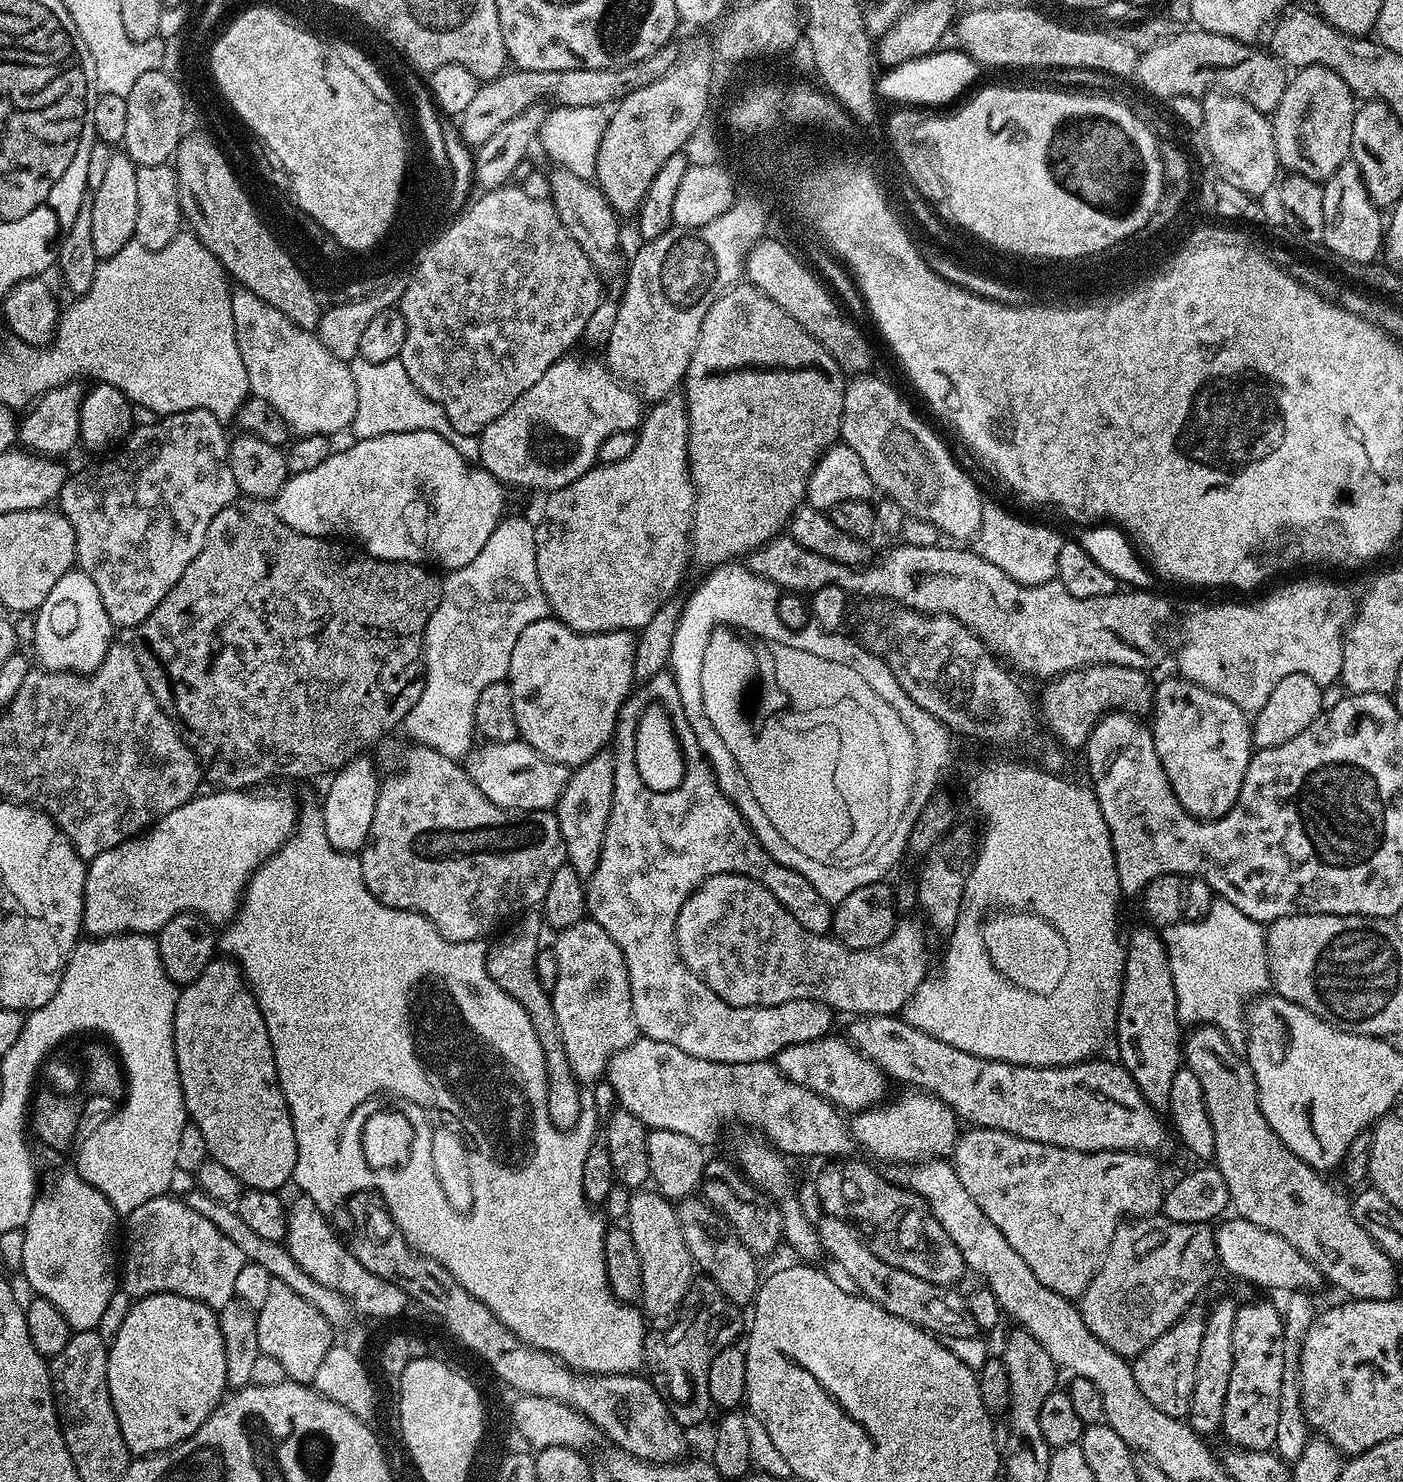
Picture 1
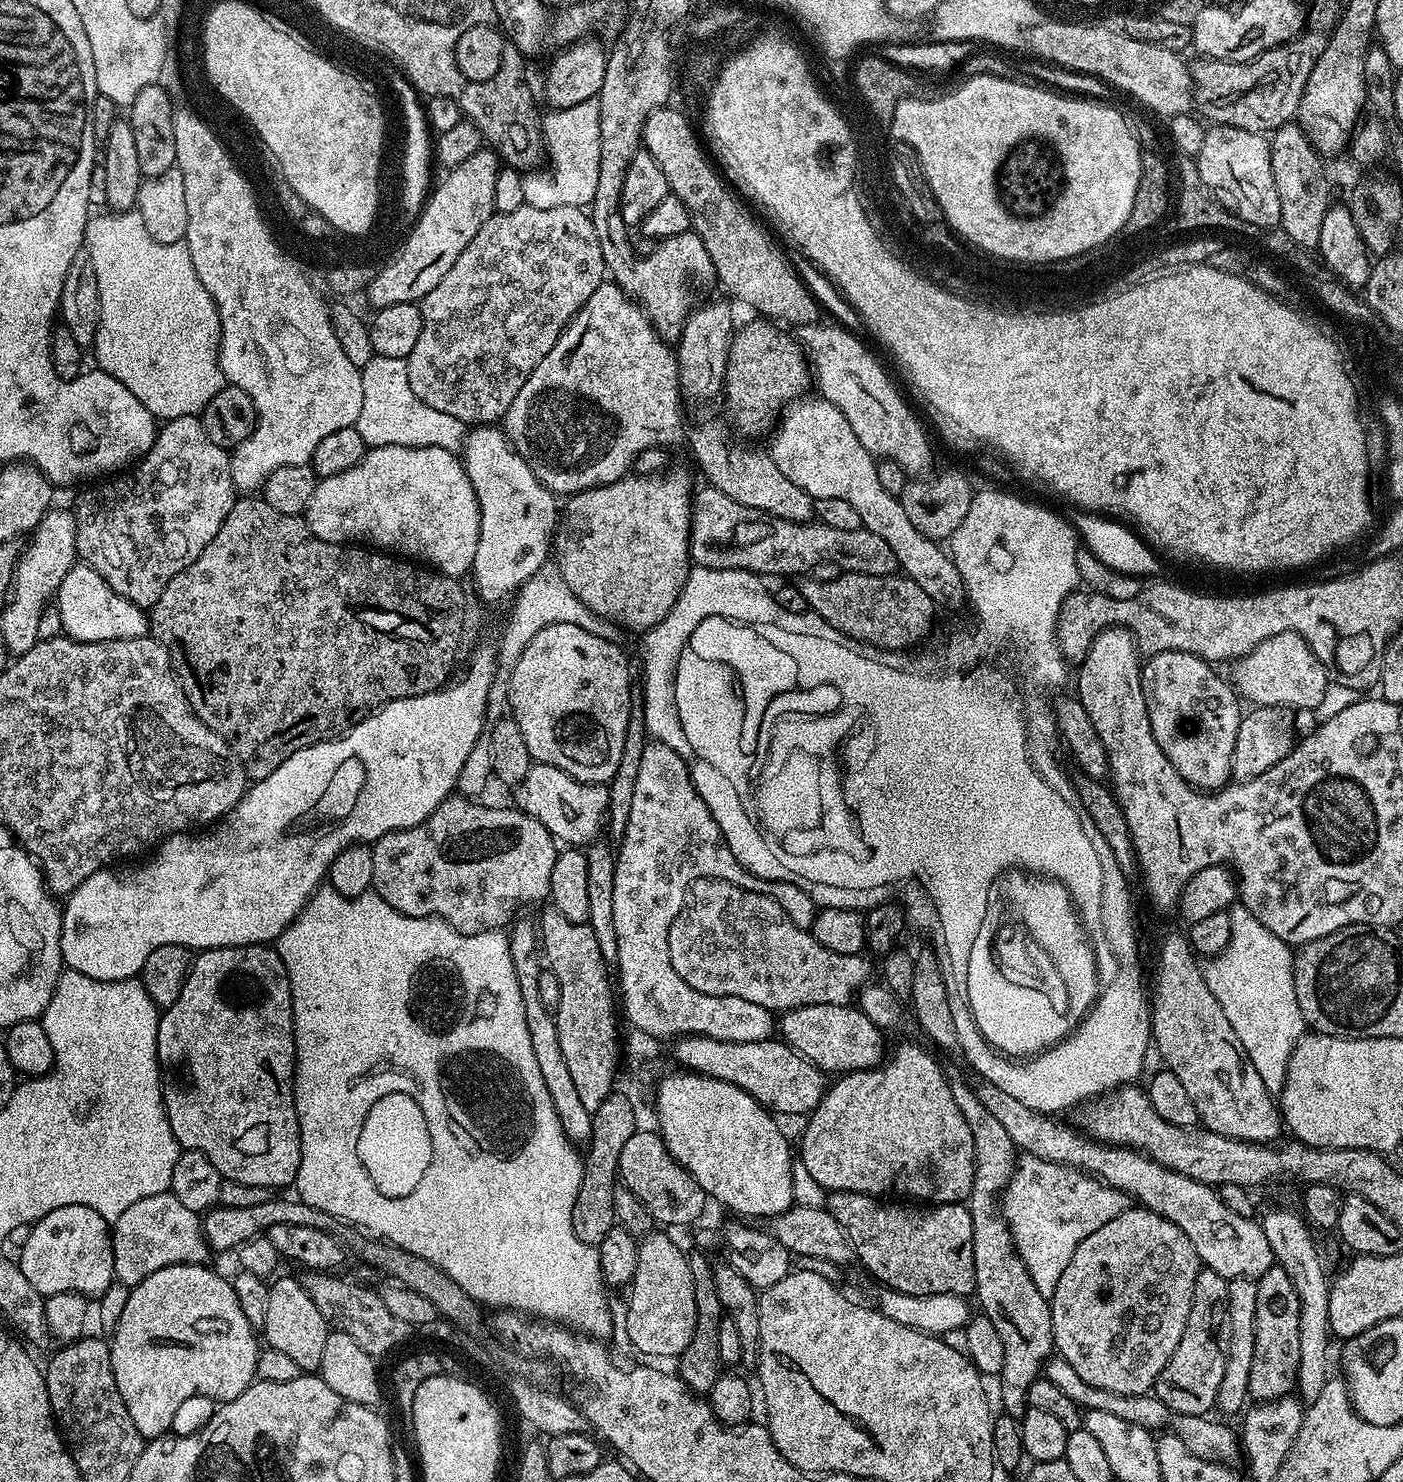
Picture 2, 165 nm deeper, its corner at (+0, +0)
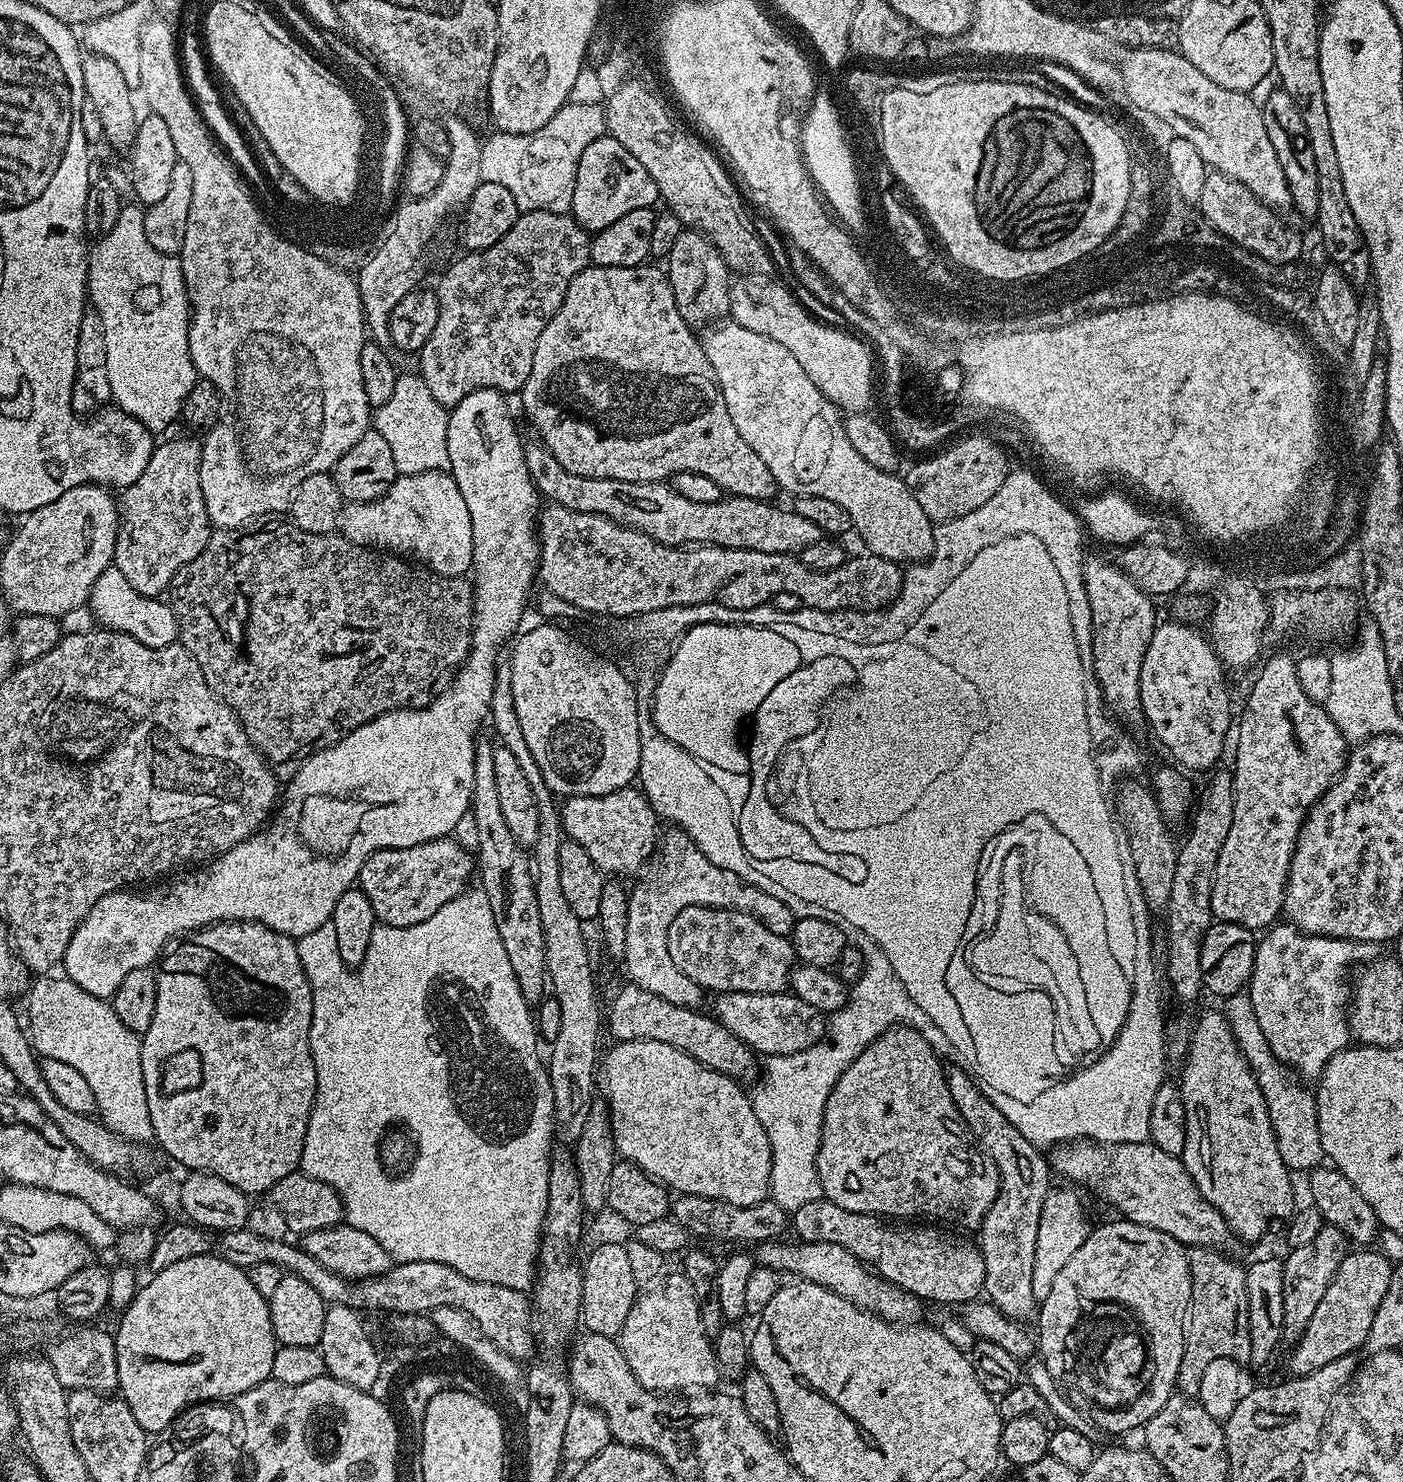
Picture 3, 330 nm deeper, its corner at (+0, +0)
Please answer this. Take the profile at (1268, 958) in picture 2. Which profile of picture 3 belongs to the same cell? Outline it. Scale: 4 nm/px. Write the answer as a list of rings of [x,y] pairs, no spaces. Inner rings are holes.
[[[1246,994],[1227,997],[1226,1015],[1234,1038],[1246,1058],[1252,1071],[1256,1073],[1256,1081],[1262,1090],[1262,1098],[1266,1098],[1268,1119],[1266,1123],[1274,1130],[1274,1138],[1278,1142],[1278,1154],[1282,1154],[1282,1162],[1289,1173],[1307,1174],[1313,1168],[1321,1167],[1326,1157],[1322,1150],[1322,1138],[1318,1134],[1318,1110],[1316,1097],[1311,1091],[1303,1088],[1295,1072],[1283,1064],[1270,1050],[1266,1042],[1266,1034],[1258,1026],[1258,1018],[1254,1018],[1254,1006]]]

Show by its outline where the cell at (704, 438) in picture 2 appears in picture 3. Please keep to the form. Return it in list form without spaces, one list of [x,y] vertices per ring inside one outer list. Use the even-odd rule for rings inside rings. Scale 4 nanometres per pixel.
[[[651,263],[638,264],[634,268],[626,266],[606,266],[597,268],[589,266],[583,268],[570,282],[566,298],[562,306],[546,322],[546,330],[538,337],[538,346],[534,346],[534,362],[530,366],[530,378],[526,378],[522,389],[524,396],[524,412],[528,415],[530,423],[536,427],[539,443],[544,444],[554,458],[570,474],[578,474],[586,478],[610,478],[618,482],[646,482],[654,484],[667,481],[679,472],[693,472],[706,474],[725,494],[745,496],[751,500],[771,501],[772,495],[778,492],[778,485],[774,474],[766,467],[766,462],[746,446],[746,438],[738,434],[738,426],[730,418],[730,410],[726,410],[726,402],[722,398],[722,390],[716,381],[714,366],[710,366],[710,358],[706,358],[704,345],[699,335],[695,336],[693,325],[688,324],[678,314],[678,306],[674,302],[674,290],[670,286],[667,275],[656,268],[651,268]]]

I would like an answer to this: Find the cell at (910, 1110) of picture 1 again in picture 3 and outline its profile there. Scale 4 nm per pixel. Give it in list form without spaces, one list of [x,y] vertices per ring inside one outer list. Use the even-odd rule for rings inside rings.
[[[893,1026],[882,1033],[873,1044],[866,1044],[862,1054],[846,1066],[842,1078],[830,1090],[830,1098],[826,1098],[826,1110],[822,1118],[822,1142],[818,1146],[818,1178],[822,1182],[823,1199],[834,1202],[834,1206],[842,1206],[842,1210],[869,1212],[881,1218],[904,1218],[900,1216],[925,1216],[925,1221],[939,1222],[944,1226],[957,1224],[960,1228],[979,1229],[980,1223],[986,1218],[986,1210],[998,1198],[1000,1193],[1000,1175],[988,1157],[984,1155],[979,1143],[972,1139],[968,1131],[968,1123],[962,1118],[958,1106],[954,1106],[954,1098],[950,1098],[950,1086],[945,1065],[940,1065],[936,1057],[937,1049],[924,1037],[919,1028],[911,1026]]]

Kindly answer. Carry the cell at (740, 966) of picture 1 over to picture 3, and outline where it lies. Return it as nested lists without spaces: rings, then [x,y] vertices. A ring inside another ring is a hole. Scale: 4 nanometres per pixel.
[[[686,906],[670,922],[668,945],[674,966],[712,994],[783,992],[789,987],[792,969],[798,963],[789,937],[774,934],[758,918],[733,908]]]

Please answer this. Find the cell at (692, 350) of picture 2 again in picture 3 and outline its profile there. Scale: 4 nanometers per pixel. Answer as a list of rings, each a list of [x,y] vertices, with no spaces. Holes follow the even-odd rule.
[[[685,230],[678,234],[674,246],[668,248],[667,260],[666,275],[674,290],[678,314],[682,314],[684,321],[693,326],[708,326],[723,321],[728,316],[730,269],[720,251],[708,241],[708,237],[695,230]]]

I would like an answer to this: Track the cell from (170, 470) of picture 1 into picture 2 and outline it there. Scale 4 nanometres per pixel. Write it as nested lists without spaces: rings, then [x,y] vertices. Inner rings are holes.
[[[199,416],[167,421],[157,431],[154,446],[140,457],[134,471],[136,476],[116,478],[121,480],[108,478],[83,489],[85,492],[77,498],[74,507],[76,554],[83,563],[98,570],[98,574],[102,574],[107,584],[122,594],[122,598],[148,610],[158,602],[158,598],[162,598],[162,590],[170,586],[173,578],[182,574],[182,570],[186,570],[186,566],[190,566],[190,562],[210,546],[210,538],[218,534],[222,522],[226,522],[226,514],[230,514],[238,499],[238,489],[232,480],[229,453],[218,446],[218,442],[210,442],[210,434],[206,434]]]

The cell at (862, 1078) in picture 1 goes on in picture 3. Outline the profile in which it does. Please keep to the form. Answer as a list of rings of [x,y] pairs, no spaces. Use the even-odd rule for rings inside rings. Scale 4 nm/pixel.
[[[625,983],[625,988],[620,988],[612,996],[612,1001],[606,1004],[606,1028],[612,1031],[612,1040],[649,1040],[650,1042],[666,1042],[666,1046],[674,1046],[682,1050],[682,1054],[690,1054],[694,1062],[702,1062],[715,1072],[721,1072],[724,1076],[731,1076],[737,1082],[755,1081],[758,1076],[758,1056],[746,1042],[734,1038],[726,1026],[722,1026],[715,1015],[704,1013],[704,1010],[687,1008],[686,1006],[674,1006],[674,1002],[666,1002],[666,998],[658,998],[658,994],[650,994],[650,990],[642,990],[636,984]]]

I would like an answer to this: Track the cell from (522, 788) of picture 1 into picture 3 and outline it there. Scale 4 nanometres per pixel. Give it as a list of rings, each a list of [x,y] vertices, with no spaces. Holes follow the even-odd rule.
[[[629,786],[620,792],[611,792],[601,796],[570,796],[559,805],[560,821],[564,827],[564,835],[569,840],[578,842],[593,860],[598,870],[612,878],[635,877],[645,867],[646,861],[651,857],[658,844],[658,831],[656,823],[658,817],[652,803],[644,797],[639,787]]]

